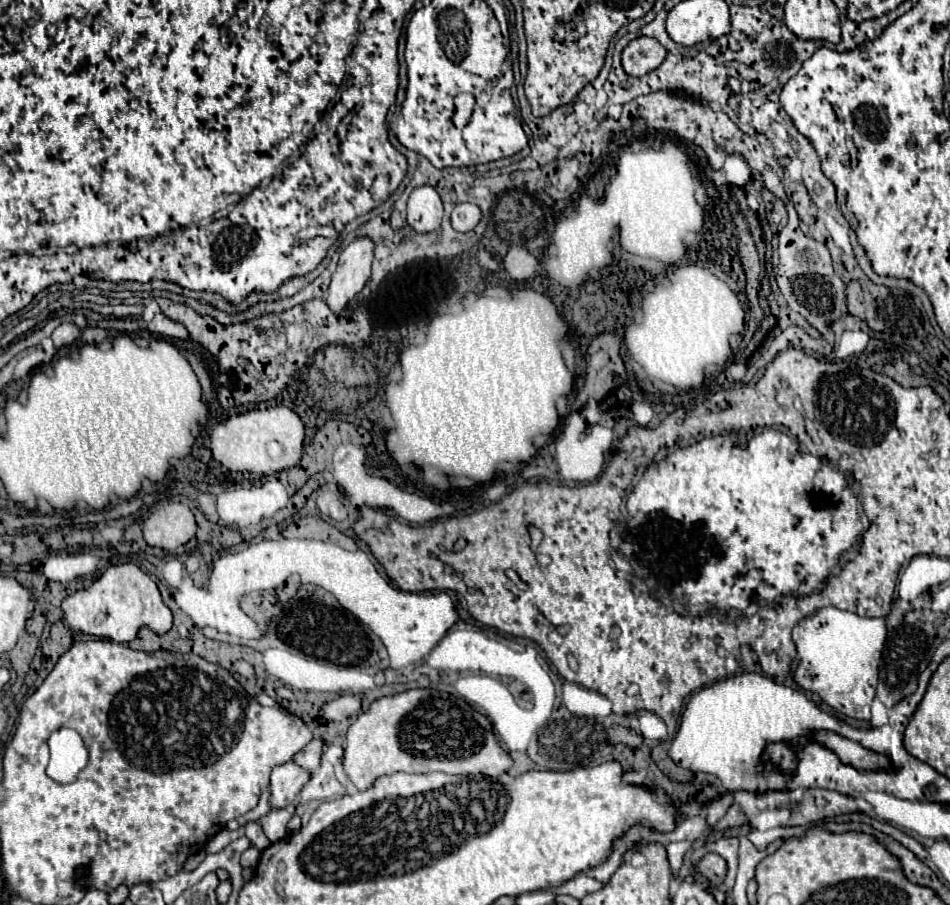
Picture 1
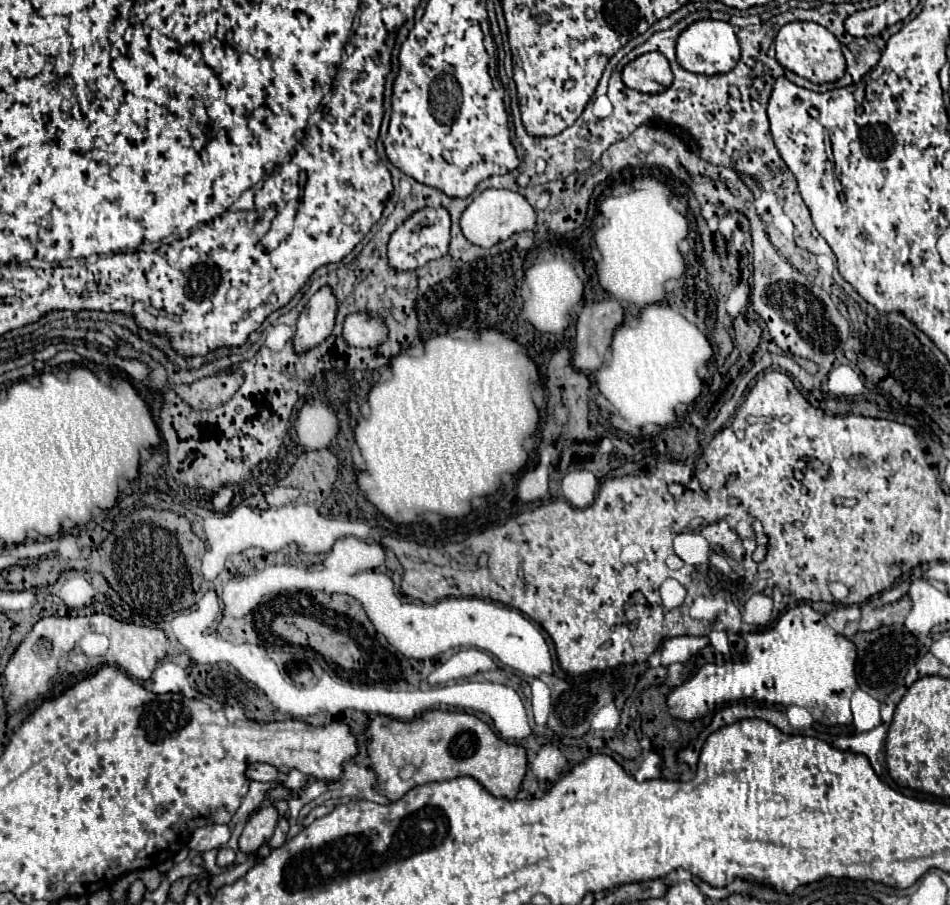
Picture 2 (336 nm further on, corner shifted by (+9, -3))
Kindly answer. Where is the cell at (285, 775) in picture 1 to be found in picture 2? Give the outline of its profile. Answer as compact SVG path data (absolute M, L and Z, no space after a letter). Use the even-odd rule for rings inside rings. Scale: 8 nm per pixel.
M274 806L258 810L254 816L250 816L248 824L242 830L242 836L238 840L238 846L244 854L254 854L262 844L266 844L276 828L278 812Z

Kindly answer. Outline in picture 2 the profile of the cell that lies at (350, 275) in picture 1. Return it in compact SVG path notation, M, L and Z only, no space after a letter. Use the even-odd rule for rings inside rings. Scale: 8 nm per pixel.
M320 288L302 310L296 332L294 332L294 350L298 354L312 350L316 344L324 342L334 328L334 314L336 314L336 298L330 288Z

